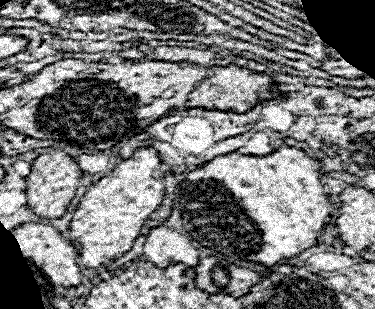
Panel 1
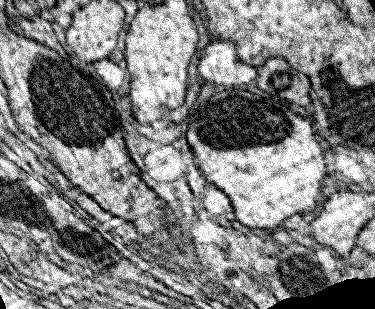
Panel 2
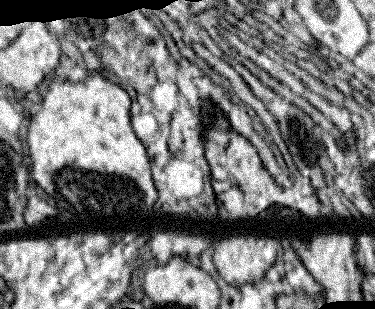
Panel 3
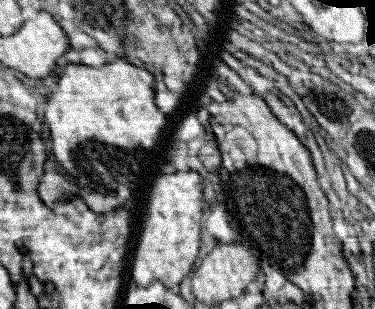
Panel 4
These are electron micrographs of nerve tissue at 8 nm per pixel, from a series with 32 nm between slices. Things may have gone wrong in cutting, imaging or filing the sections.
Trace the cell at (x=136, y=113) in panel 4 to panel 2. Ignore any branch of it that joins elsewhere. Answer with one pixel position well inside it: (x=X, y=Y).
(x=264, y=157)

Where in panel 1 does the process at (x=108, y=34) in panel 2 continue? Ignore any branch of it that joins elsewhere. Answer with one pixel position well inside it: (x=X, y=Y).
(x=50, y=187)

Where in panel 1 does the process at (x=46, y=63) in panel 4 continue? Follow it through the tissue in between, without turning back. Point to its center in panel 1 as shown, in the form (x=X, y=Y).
(x=358, y=224)

